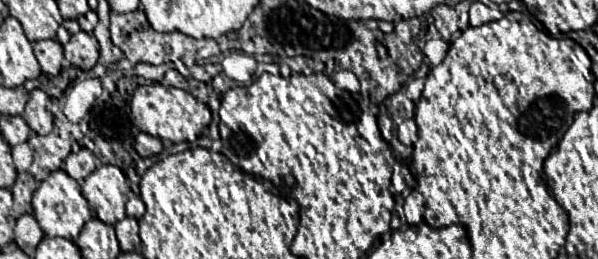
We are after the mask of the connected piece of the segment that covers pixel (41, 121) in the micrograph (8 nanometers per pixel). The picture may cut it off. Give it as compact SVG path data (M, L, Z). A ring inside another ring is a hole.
M33 90L29 94L29 102L25 106L23 118L29 124L29 128L37 134L47 134L53 128L53 114L49 110L51 98L43 90Z

